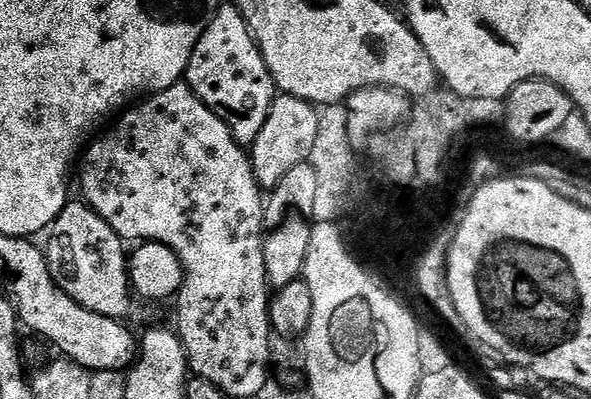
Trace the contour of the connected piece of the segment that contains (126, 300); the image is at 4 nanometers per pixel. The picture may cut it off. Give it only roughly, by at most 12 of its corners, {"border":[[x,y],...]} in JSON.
{"border":[[74,200],[52,227],[50,271],[76,304],[129,319],[128,250]]}

